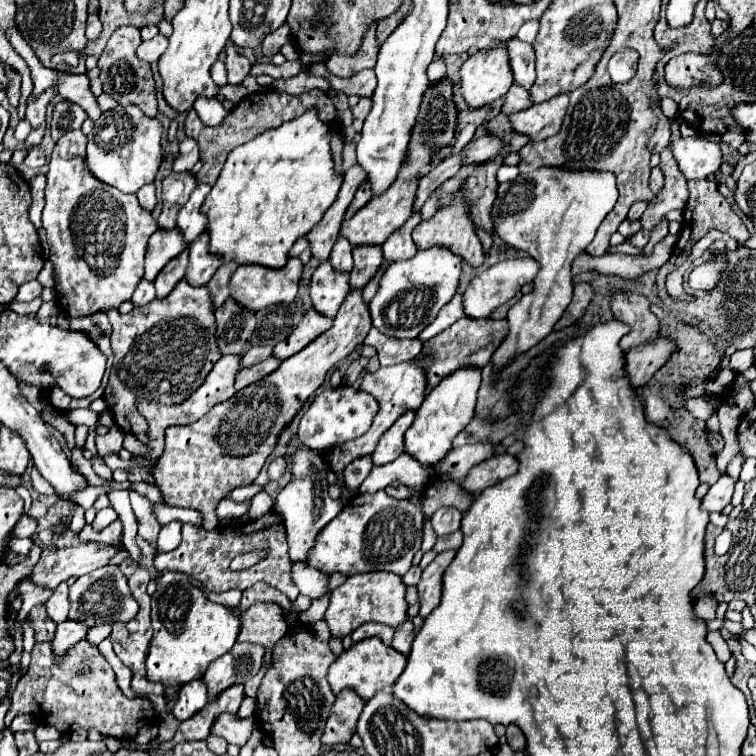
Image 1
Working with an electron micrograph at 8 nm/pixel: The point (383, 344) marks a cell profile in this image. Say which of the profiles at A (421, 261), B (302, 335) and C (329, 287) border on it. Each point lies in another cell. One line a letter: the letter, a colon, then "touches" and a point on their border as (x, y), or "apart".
A: touches (391, 335)
B: apart
C: apart

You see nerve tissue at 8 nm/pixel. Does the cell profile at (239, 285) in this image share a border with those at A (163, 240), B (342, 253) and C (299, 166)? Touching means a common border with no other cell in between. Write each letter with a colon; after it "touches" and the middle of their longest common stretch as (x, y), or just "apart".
A: apart
B: apart
C: touches (265, 265)

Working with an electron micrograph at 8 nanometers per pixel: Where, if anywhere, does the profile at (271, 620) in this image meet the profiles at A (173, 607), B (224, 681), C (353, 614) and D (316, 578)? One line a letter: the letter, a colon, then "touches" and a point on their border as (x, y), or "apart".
A: touches (250, 606)
B: touches (253, 643)
C: apart
D: apart

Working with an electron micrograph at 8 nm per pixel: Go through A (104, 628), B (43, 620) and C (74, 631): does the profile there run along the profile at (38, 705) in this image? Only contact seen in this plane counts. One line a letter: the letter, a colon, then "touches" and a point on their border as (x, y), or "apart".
A: touches (91, 641)
B: touches (44, 640)
C: touches (65, 651)

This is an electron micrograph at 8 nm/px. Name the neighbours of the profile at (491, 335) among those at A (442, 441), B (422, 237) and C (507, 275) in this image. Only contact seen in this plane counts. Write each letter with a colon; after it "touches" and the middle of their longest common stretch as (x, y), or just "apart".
A: touches (453, 371)
B: apart
C: touches (476, 317)

